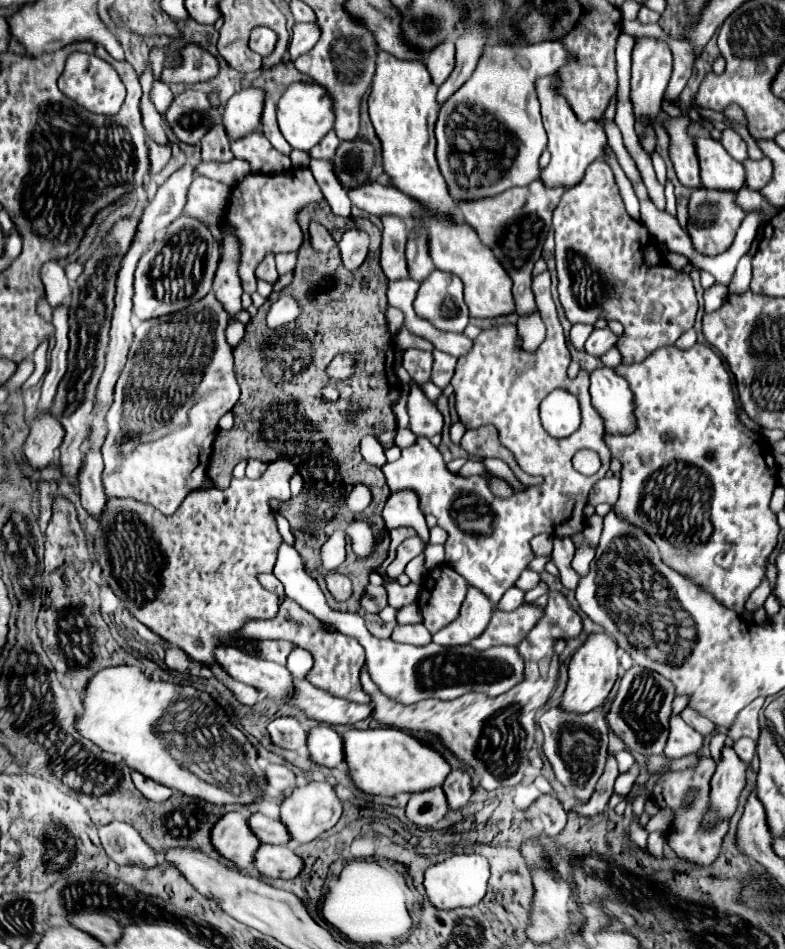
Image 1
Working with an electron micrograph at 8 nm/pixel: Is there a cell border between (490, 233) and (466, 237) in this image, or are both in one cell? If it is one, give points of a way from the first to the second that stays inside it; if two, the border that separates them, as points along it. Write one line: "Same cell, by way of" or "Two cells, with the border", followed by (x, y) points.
Two cells, with the border (459, 211), (465, 223), (471, 225), (478, 233), (480, 240), (483, 240), (483, 243), (492, 249), (494, 256), (500, 259)

